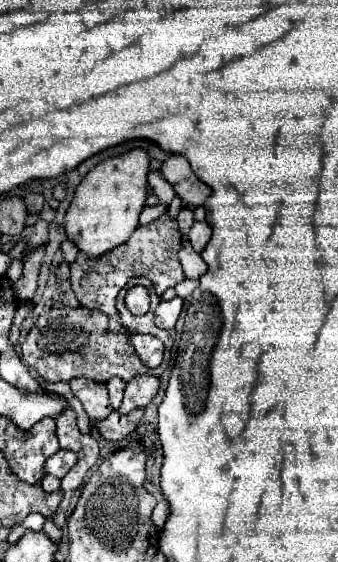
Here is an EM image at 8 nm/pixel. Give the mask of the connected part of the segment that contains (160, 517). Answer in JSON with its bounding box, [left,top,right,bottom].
[152,501,170,529]

